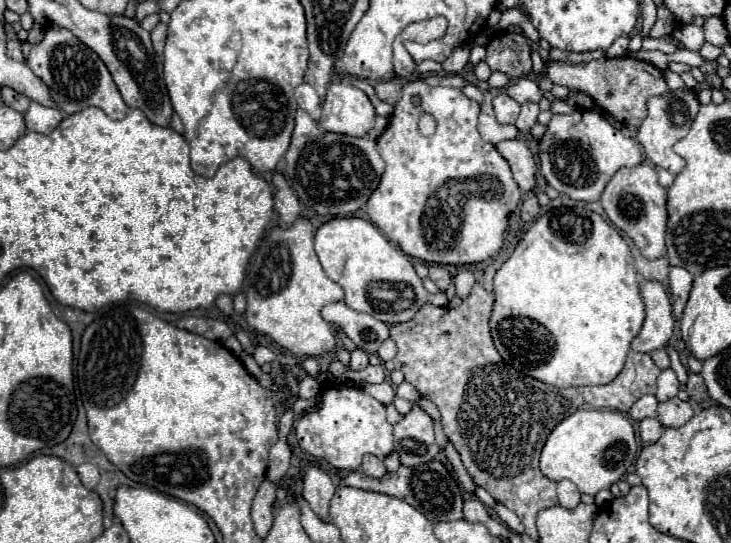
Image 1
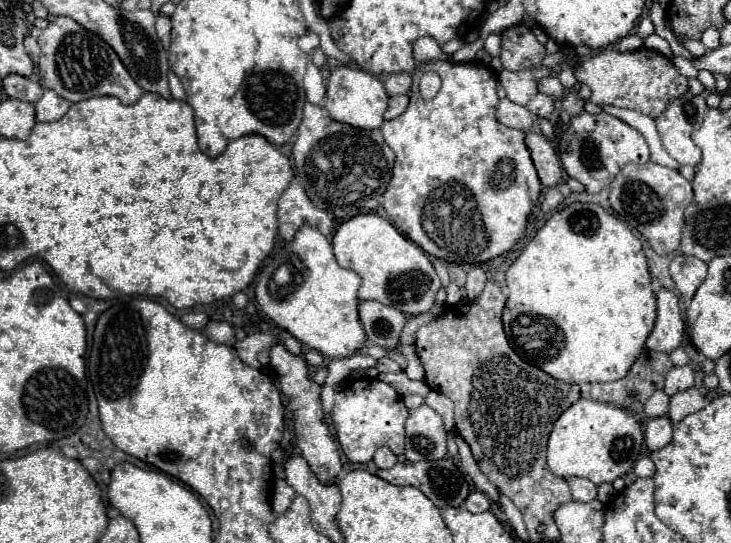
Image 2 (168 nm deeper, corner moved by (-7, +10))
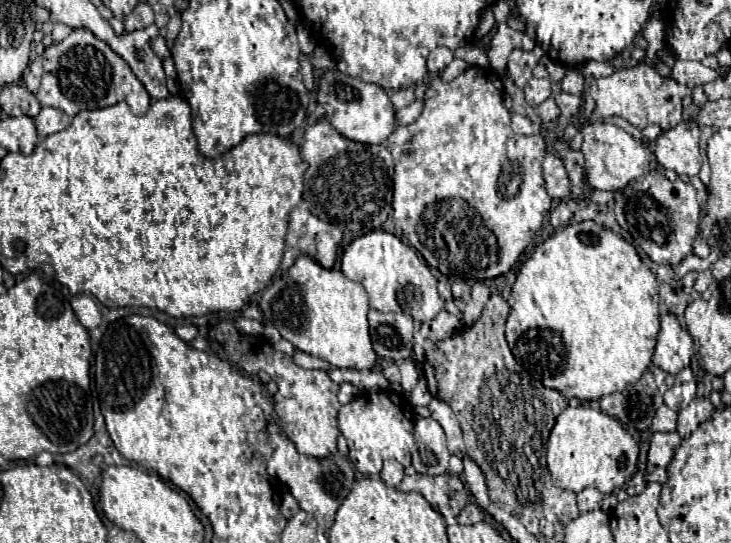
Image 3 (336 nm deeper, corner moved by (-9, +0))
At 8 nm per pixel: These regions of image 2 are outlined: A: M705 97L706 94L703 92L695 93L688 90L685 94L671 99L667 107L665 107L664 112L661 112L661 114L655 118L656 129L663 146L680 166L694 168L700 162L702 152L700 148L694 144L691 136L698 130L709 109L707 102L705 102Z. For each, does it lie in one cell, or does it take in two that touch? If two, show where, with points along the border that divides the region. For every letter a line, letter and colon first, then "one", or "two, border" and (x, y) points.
A: one

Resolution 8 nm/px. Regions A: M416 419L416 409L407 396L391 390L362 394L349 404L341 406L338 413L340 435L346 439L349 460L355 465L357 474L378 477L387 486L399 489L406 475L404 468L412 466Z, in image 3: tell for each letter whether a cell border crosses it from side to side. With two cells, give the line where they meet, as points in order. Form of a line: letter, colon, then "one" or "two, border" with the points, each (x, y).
A: two, border (404, 467), (396, 459), (387, 459), (382, 464), (378, 476)

